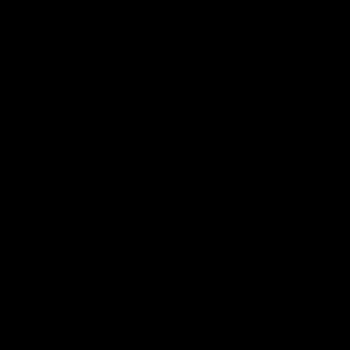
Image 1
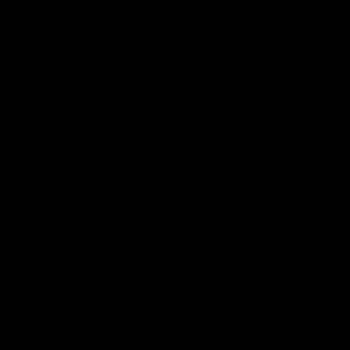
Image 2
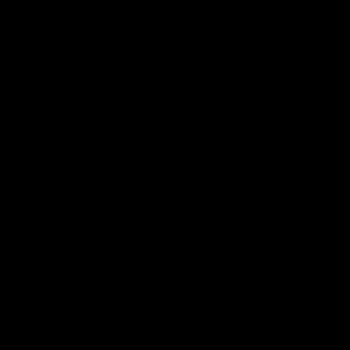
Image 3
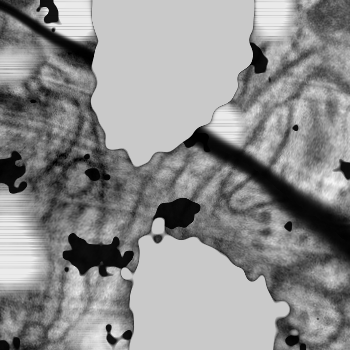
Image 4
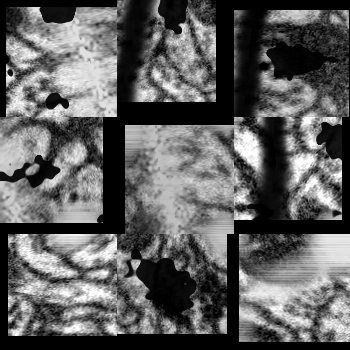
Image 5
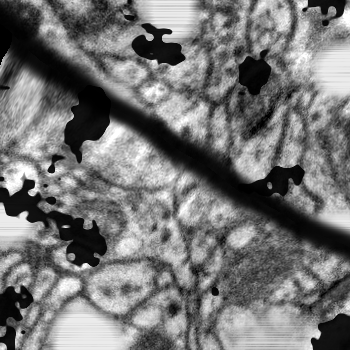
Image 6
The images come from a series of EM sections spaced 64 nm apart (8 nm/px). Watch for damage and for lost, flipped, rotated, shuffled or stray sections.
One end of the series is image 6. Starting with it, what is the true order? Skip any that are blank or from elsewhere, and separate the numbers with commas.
6, 4, 5

